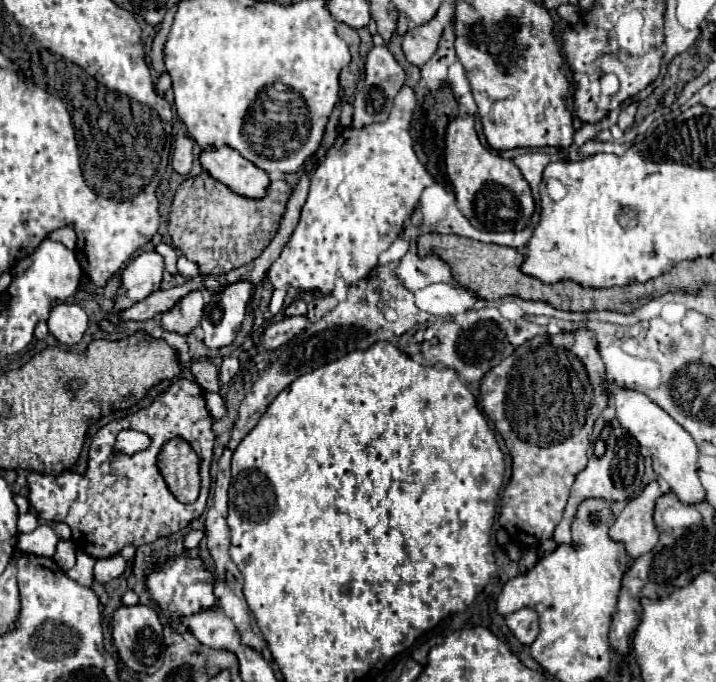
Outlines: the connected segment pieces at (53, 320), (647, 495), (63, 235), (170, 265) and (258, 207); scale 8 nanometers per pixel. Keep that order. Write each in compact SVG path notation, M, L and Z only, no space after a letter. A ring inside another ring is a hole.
M60 303L50 311L48 317L48 329L50 333L62 343L62 345L76 345L88 325L88 317L82 307L76 303Z
M656 481L650 483L636 499L626 503L624 511L610 527L610 539L624 543L626 553L632 559L638 559L640 555L652 551L658 543L658 531L654 527L652 511L660 495L664 495L660 485Z
M60 227L60 229L56 229L54 233L50 233L50 239L60 241L68 249L74 249L74 245L76 245L76 233L74 233L72 227Z
M160 243L160 245L156 245L154 249L164 257L164 265L166 265L166 269L168 269L170 273L176 273L176 259L178 259L176 251L174 251L170 245L166 245L166 243Z
M202 171L198 177L188 177L182 181L176 189L174 201L170 205L170 217L168 217L168 233L172 237L172 243L176 249L182 251L182 255L188 261L194 261L200 267L202 275L222 275L232 269L238 269L256 257L268 247L268 243L274 239L280 219L286 211L286 203L290 199L292 187L286 181L272 181L270 193L264 199L246 199L230 191L224 183L216 181L208 171Z

